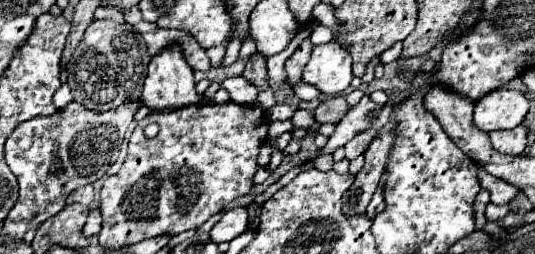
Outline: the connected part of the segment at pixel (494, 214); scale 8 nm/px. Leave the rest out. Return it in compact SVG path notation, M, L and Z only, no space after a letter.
M489 202L489 204L487 204L487 212L485 212L485 214L487 214L487 220L491 220L491 218L493 218L493 220L497 220L497 218L505 218L505 216L509 214L509 210L511 210L511 206L509 206L509 204L507 204L507 206L495 206L495 204L491 204L491 202Z

